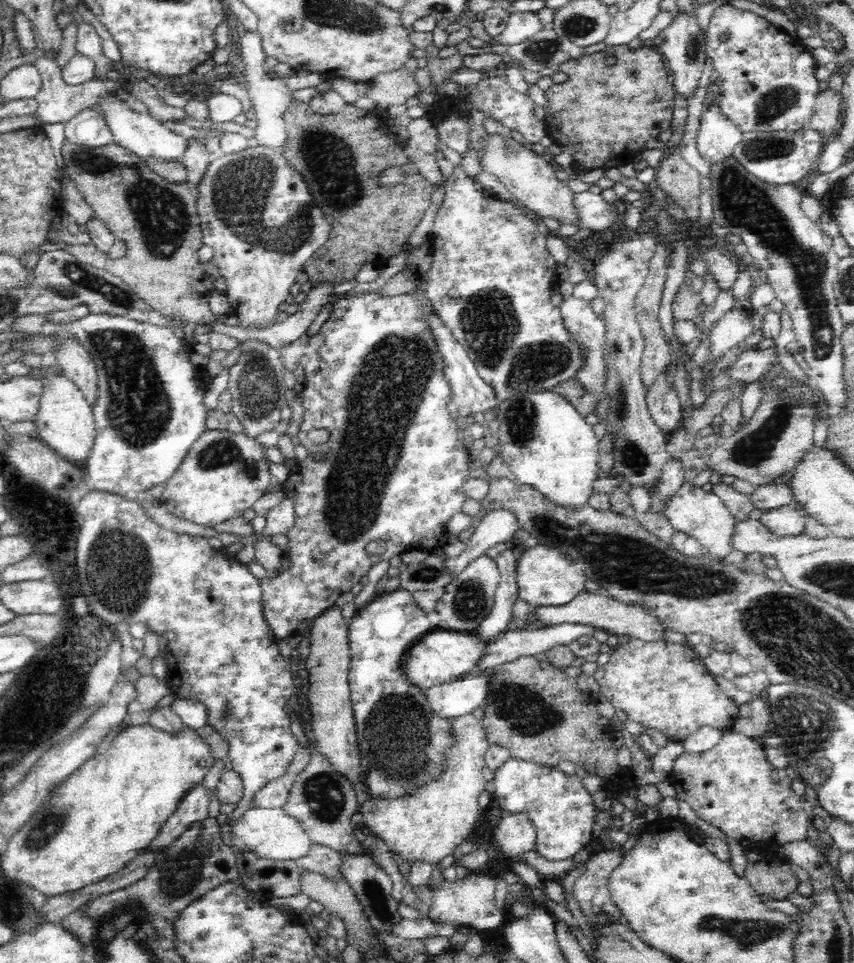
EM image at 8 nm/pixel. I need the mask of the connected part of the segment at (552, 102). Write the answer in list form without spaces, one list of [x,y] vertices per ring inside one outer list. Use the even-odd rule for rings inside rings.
[[[649,44],[637,50],[628,48],[628,45],[608,46],[602,52],[582,56],[558,67],[557,70],[565,73],[568,79],[553,83],[552,88],[545,91],[545,133],[561,148],[576,142],[580,144],[571,156],[571,166],[577,172],[590,172],[598,168],[605,170],[634,163],[636,156],[646,148],[648,140],[658,138],[660,132],[670,129],[676,92],[673,82],[668,82],[670,72],[666,70],[661,55]],[[608,56],[616,60],[612,66],[606,64]]]

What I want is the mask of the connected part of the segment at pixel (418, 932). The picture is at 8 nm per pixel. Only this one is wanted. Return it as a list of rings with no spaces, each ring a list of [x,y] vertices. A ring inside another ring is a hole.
[[[422,916],[422,918],[414,918],[414,920],[408,920],[408,918],[402,918],[396,926],[390,930],[390,934],[396,934],[401,938],[408,939],[424,939],[432,936],[445,937],[449,942],[456,933],[456,925],[443,924],[437,922],[429,916]]]

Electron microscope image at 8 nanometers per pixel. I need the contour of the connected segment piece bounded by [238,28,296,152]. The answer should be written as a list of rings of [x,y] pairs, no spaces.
[[[257,28],[246,29],[238,45],[238,48],[242,49],[243,65],[246,67],[246,81],[243,86],[247,89],[250,100],[254,104],[255,118],[258,121],[258,126],[254,129],[257,144],[262,148],[283,152],[287,148],[284,111],[296,100],[293,90],[286,88],[285,80],[271,75],[266,67],[266,59],[269,55],[265,52],[262,35]]]

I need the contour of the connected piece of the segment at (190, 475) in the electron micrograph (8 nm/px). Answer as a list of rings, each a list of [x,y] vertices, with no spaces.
[[[206,430],[189,446],[180,466],[164,484],[158,502],[172,516],[213,527],[224,519],[238,516],[275,483],[267,460],[267,448],[245,434],[228,430]]]

